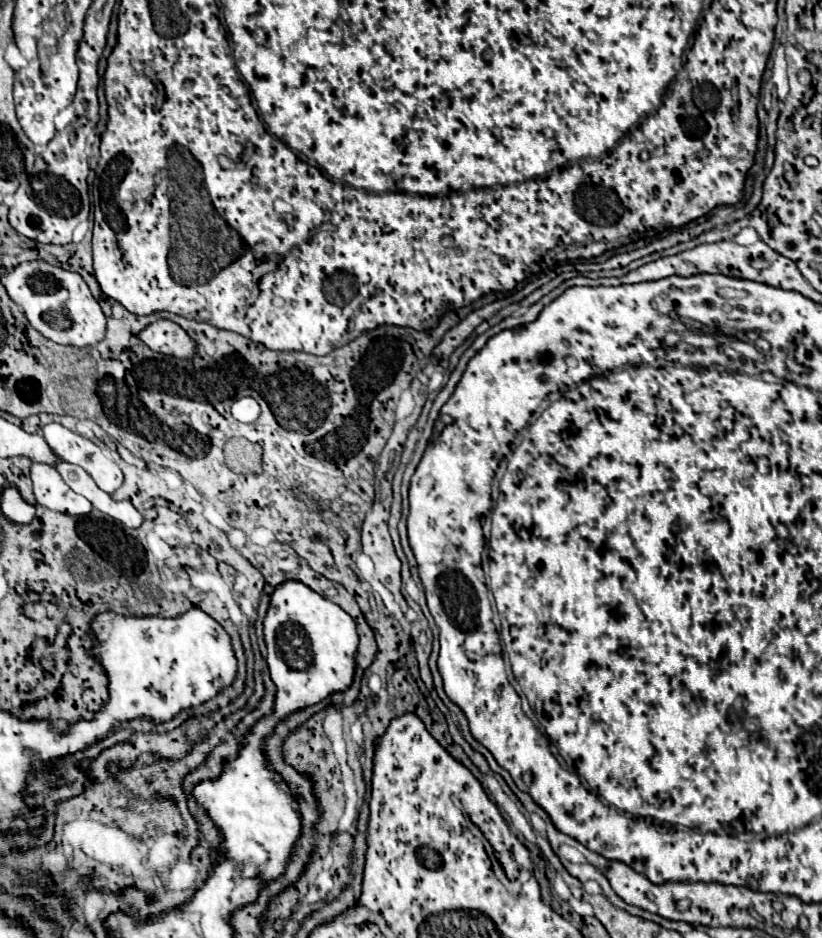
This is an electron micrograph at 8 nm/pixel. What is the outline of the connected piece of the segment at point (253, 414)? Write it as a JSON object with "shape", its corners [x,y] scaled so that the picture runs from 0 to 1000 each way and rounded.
{"shape":[[[304,421],[292,423],[290,428],[285,428],[280,438],[282,438],[282,445],[287,449],[292,449],[292,451],[309,451],[319,440],[314,428],[309,423],[304,423]]]}

